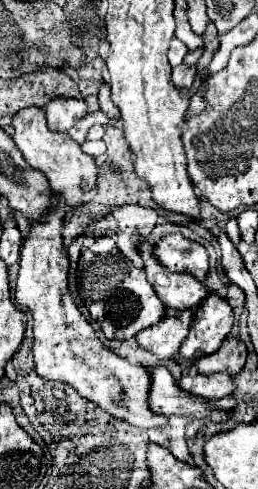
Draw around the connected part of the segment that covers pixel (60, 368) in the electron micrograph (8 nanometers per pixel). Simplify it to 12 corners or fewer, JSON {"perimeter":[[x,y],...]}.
{"perimeter":[[64,198],[24,240],[16,302],[38,376],[138,428],[150,370],[108,350],[68,290]]}

